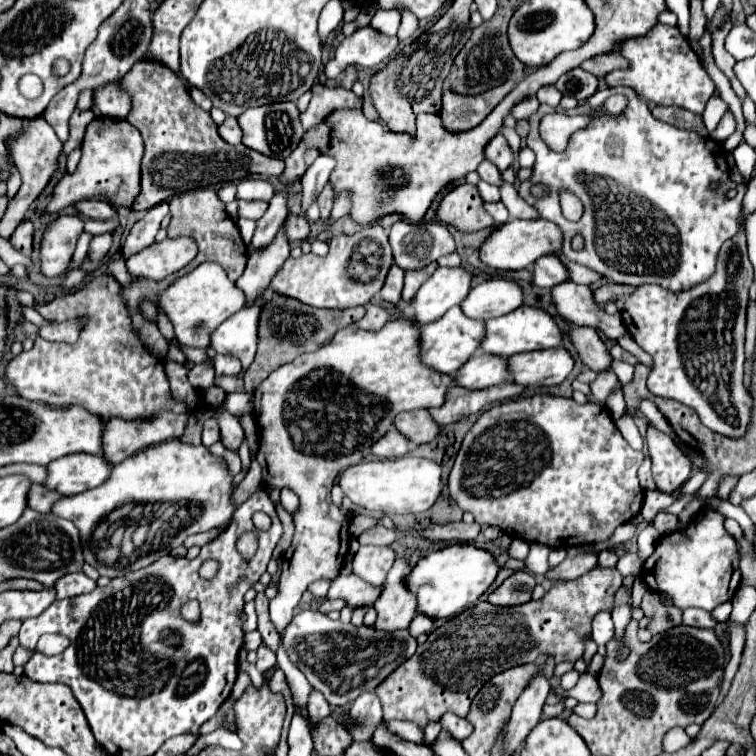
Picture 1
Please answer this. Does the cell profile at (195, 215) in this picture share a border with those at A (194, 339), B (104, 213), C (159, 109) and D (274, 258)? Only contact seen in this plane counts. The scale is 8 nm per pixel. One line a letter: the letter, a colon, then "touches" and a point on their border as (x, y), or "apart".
A: touches (220, 265)
B: apart
C: touches (191, 190)
D: touches (245, 266)

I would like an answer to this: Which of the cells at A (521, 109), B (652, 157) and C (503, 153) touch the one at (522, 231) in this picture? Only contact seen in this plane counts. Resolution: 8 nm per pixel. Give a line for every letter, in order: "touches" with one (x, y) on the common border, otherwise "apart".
A: apart
B: touches (558, 227)
C: apart

